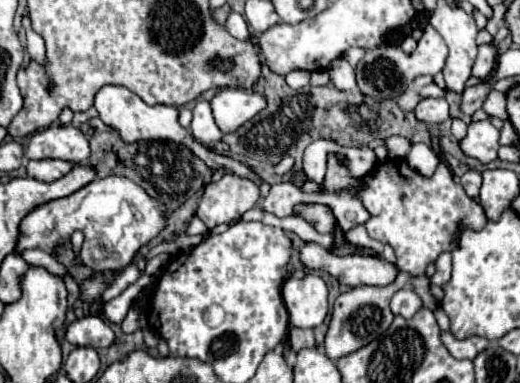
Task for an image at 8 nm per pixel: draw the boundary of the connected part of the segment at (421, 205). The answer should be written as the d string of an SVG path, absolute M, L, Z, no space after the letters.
M389 159L375 165L367 173L367 181L367 189L359 193L363 205L371 213L371 219L365 223L367 233L381 243L389 243L395 251L399 269L409 275L423 277L429 263L435 263L441 253L457 247L457 237L465 229L479 231L487 221L483 207L453 181L445 163L437 167L433 177L423 177L405 161Z

